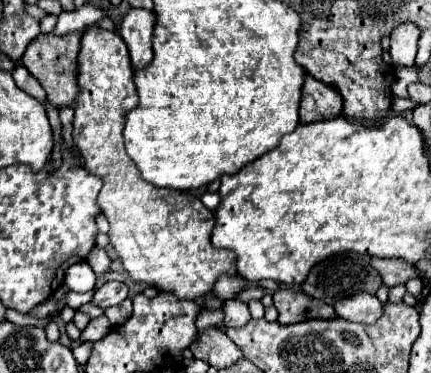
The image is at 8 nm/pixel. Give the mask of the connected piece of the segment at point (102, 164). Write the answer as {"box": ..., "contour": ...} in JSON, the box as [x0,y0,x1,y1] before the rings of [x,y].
{"box":[73,24,237,298],"contour":[[[91,24],[85,28],[79,50],[79,94],[75,98],[75,120],[73,120],[73,142],[81,152],[83,164],[95,176],[101,176],[103,190],[99,192],[97,204],[101,206],[105,218],[109,220],[109,240],[115,248],[117,256],[123,260],[125,270],[137,282],[157,288],[159,292],[171,292],[177,298],[203,298],[213,290],[213,284],[223,274],[237,274],[235,270],[235,254],[231,250],[213,248],[209,238],[215,226],[215,216],[211,210],[203,206],[203,202],[179,190],[161,190],[153,184],[145,182],[139,176],[135,162],[127,156],[123,146],[123,128],[125,128],[125,112],[133,110],[139,104],[137,90],[133,84],[133,68],[129,62],[129,52],[123,38],[115,32],[97,28]]]}

